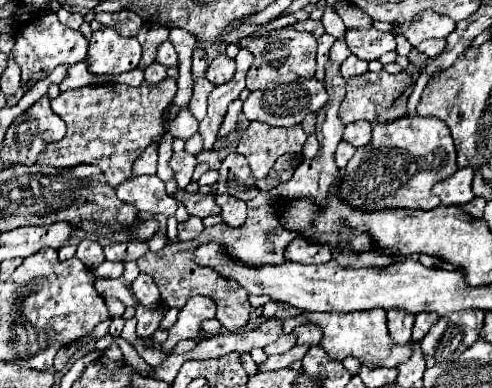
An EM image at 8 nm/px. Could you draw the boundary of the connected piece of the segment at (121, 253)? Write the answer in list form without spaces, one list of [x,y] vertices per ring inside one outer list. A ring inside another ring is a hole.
[[[123,241],[123,243],[107,243],[103,247],[105,259],[107,261],[137,261],[139,257],[143,257],[149,251],[145,241]]]

